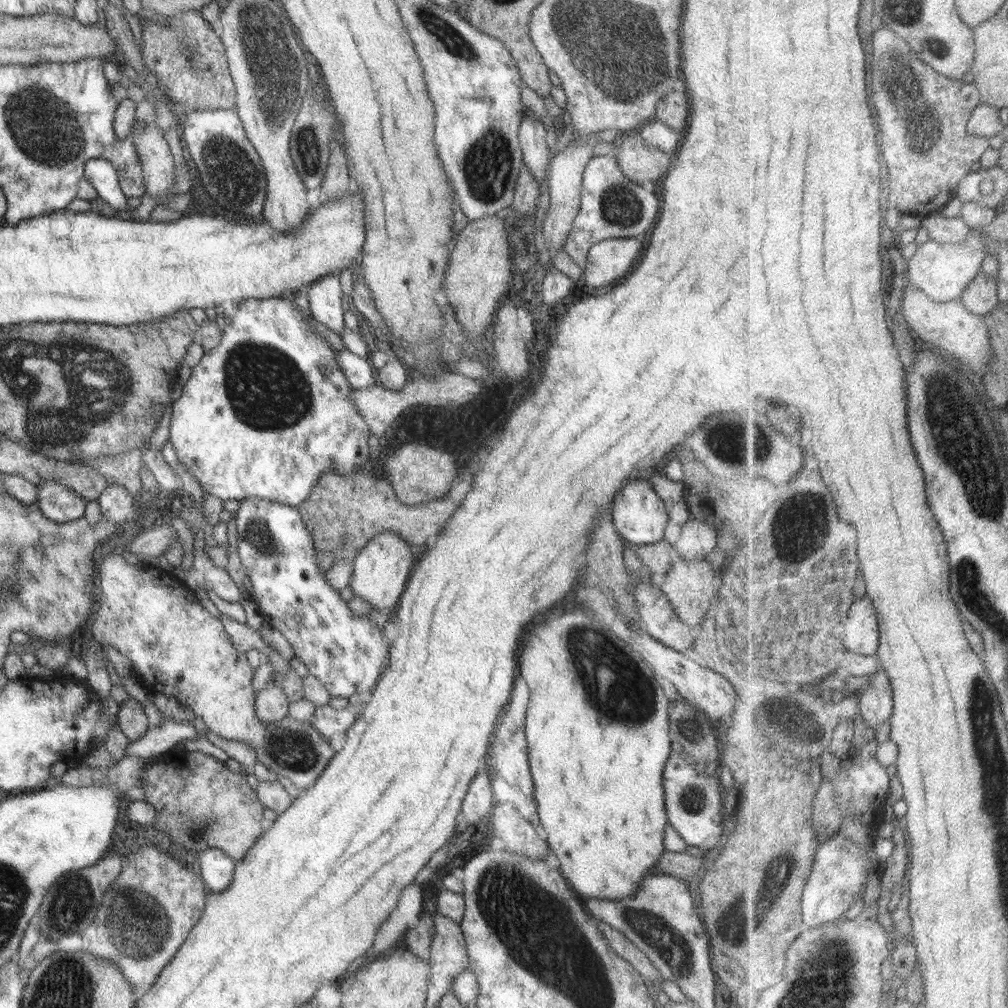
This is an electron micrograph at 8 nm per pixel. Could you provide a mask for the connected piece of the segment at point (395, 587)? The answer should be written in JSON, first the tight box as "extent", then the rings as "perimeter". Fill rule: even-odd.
{"extent":[349,532,418,615],"perimeter":[[[379,532],[353,560],[352,577],[349,587],[353,595],[370,602],[375,610],[382,610],[389,615],[397,608],[410,572],[412,572],[418,554],[414,554],[410,545],[395,532]]]}

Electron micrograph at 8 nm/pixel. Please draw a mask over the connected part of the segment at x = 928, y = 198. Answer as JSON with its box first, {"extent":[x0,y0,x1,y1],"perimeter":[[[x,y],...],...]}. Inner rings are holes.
{"extent":[874,28,991,215],"perimeter":[[[882,28],[874,34],[874,106],[881,129],[882,145],[887,158],[887,192],[892,207],[898,208],[904,215],[927,214],[928,204],[942,206],[947,200],[958,195],[961,182],[981,162],[991,147],[991,139],[970,134],[969,124],[975,110],[983,103],[977,84],[942,78],[930,64],[922,62],[912,46],[894,30]]]}

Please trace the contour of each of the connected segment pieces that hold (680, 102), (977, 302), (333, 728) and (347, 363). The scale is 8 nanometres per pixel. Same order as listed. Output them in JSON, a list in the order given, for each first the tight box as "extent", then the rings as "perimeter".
[{"extent":[654,90,689,134],"perimeter":[[[672,90],[655,104],[654,120],[663,122],[672,130],[682,134],[689,127],[687,123],[689,111],[689,100],[684,90]]]},{"extent":[963,271,1001,314],"perimeter":[[[982,271],[965,290],[963,296],[964,304],[973,313],[990,314],[998,309],[998,304],[1001,302],[997,277]]]},{"extent":[309,705,359,740],"perimeter":[[[322,705],[315,708],[309,723],[326,739],[329,740],[334,734],[347,731],[354,721],[358,720],[359,714],[355,707],[349,706],[344,710],[334,710],[330,705]]]},{"extent":[335,349,376,389],"perimeter":[[[347,349],[336,351],[335,359],[339,368],[345,374],[347,383],[351,388],[361,389],[370,388],[376,381],[376,369],[371,365],[367,358],[360,358]]]}]

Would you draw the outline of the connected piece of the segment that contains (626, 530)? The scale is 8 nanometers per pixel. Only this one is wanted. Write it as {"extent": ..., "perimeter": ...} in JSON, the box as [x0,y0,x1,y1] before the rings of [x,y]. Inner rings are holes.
{"extent":[611,477,670,546],"perimeter":[[[644,477],[630,478],[620,491],[616,492],[611,508],[613,523],[618,534],[632,546],[654,544],[664,540],[664,529],[670,522],[664,503],[654,492],[651,482]]]}

